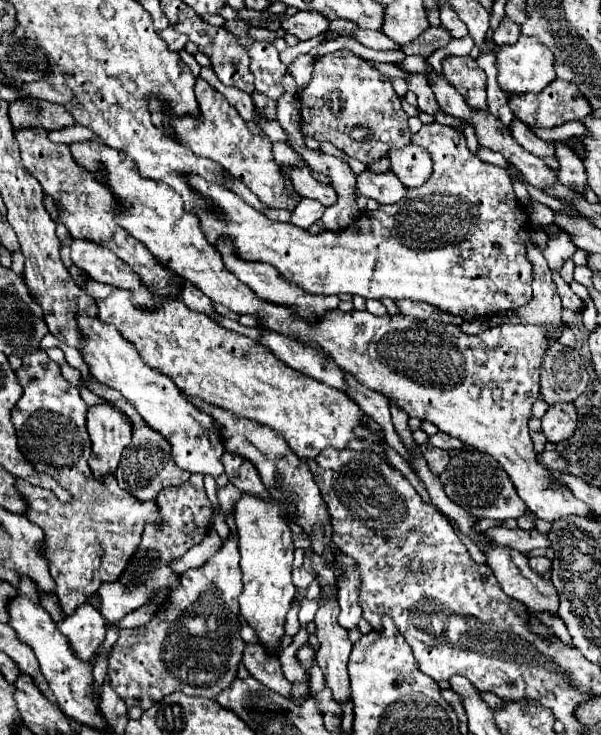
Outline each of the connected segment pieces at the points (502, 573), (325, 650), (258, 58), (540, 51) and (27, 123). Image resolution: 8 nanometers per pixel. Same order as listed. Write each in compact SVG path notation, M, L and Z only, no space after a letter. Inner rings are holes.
M492 547L492 549L482 549L482 553L486 555L486 563L488 567L494 571L494 577L498 579L502 591L524 603L528 613L550 613L550 615L558 615L558 593L554 589L554 585L546 579L542 579L538 573L534 573L528 565L528 557L514 551L514 549L506 549L506 547Z
M318 597L320 607L314 615L316 637L320 641L320 651L316 653L316 663L326 677L326 687L332 689L334 699L344 705L350 695L348 681L348 657L352 651L352 643L348 639L346 629L338 625L338 601L336 597Z
M256 41L248 53L252 59L255 90L277 100L285 92L283 77L287 67L280 61L276 47L266 41Z
M520 37L514 45L502 45L496 53L498 85L506 93L540 93L546 85L556 79L552 51L542 45L536 37Z
M14 99L8 107L8 117L12 121L14 131L20 127L36 127L44 131L60 131L66 127L76 125L70 111L64 109L64 105L54 105L44 99Z

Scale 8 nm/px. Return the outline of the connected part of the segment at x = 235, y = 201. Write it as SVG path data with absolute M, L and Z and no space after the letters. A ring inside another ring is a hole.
M440 123L422 125L422 129L420 129L416 135L412 135L412 143L424 147L424 149L432 155L432 159L434 159L434 173L432 173L432 177L430 177L422 187L418 187L418 189L408 189L408 197L406 197L404 201L398 201L398 203L394 203L394 205L380 205L380 209L376 209L376 211L362 213L362 215L354 221L354 225L346 227L344 231L336 231L336 233L334 233L334 231L324 231L324 233L320 233L320 235L312 235L312 233L308 233L308 231L304 231L304 229L298 229L298 227L290 225L290 223L270 221L264 213L256 211L256 209L250 207L242 197L234 195L232 191L228 191L228 189L222 187L222 185L208 183L208 181L204 181L202 177L198 177L198 175L194 175L194 173L190 173L190 177L186 177L186 181L190 183L190 189L194 189L198 195L202 195L204 199L210 201L210 207L208 207L208 209L196 205L196 207L194 207L194 213L196 213L196 217L200 219L200 227L202 227L202 231L204 231L204 235L206 235L206 239L208 239L208 243L210 243L212 247L216 247L220 239L226 239L226 237L228 237L228 239L234 243L234 251L236 251L236 255L238 255L240 259L244 259L244 261L262 261L262 263L268 263L268 265L276 267L286 279L294 281L298 287L306 289L308 293L322 293L322 295L350 293L350 295L362 295L364 299L390 297L390 299L394 299L394 301L398 301L398 299L426 301L426 303L430 303L430 305L434 305L434 307L438 307L438 309L446 309L446 311L452 313L452 315L460 315L460 317L466 319L466 321L486 321L486 319L490 319L490 317L506 317L510 311L516 311L516 309L520 309L522 305L530 303L530 299L532 299L532 287L530 287L530 285L532 285L532 265L526 261L526 253L524 253L526 249L524 249L524 245L522 245L522 241L528 239L528 221L526 221L524 211L518 209L518 199L516 199L516 193L514 193L514 189L512 189L512 181L510 181L510 177L508 177L508 171L498 171L494 165L480 161L476 155L472 155L472 153L468 151L466 139L464 139L462 133L458 133L458 131L454 131L454 129L446 127L446 125L440 125ZM436 209L450 211L454 217L452 217L452 215L446 215L446 213L442 213L442 215L440 215L440 213L432 213L432 211L436 211ZM446 217L450 217L450 221L448 221L444 227L440 227L438 231L436 231L434 227L432 227L432 229L428 227L428 225L436 225L438 219L446 219Z

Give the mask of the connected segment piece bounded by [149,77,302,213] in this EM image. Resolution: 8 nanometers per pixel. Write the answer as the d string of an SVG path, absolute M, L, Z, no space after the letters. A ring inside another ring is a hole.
M202 77L196 79L196 101L200 109L198 119L184 115L172 118L166 123L163 117L163 102L156 95L152 95L149 100L149 110L152 113L154 125L158 125L158 129L161 129L164 135L178 139L182 145L192 149L198 157L216 161L226 173L230 173L234 179L240 179L266 207L286 209L292 213L302 197L298 193L292 193L292 195L288 193L284 183L284 173L272 157L270 139L254 135L248 129L246 121L238 115L238 111L226 101L226 97L220 95L216 89L212 89Z

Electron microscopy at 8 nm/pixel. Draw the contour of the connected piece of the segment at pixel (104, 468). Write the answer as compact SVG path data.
M100 403L88 407L86 427L92 441L90 469L98 479L102 479L102 475L116 471L120 453L130 443L132 425L126 415L106 403Z

